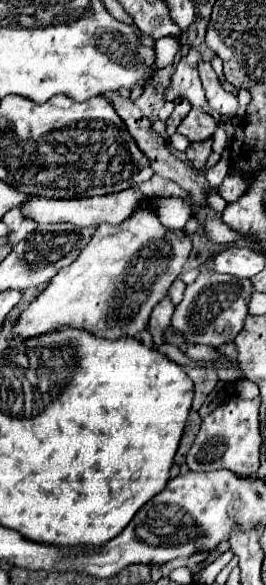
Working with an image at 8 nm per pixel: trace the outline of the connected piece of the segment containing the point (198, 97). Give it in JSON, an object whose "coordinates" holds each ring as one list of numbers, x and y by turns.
{"coordinates":[[190,48,190,54,186,58,180,58,172,78,170,78,170,86,164,92,164,100,172,102,176,98,186,98,194,108,204,110,206,114,214,116,216,121,220,120,220,114,216,114,216,110,210,110,206,104,206,96,204,96,204,88,200,84,198,78,198,70,196,70,196,62,200,58,200,52]]}

